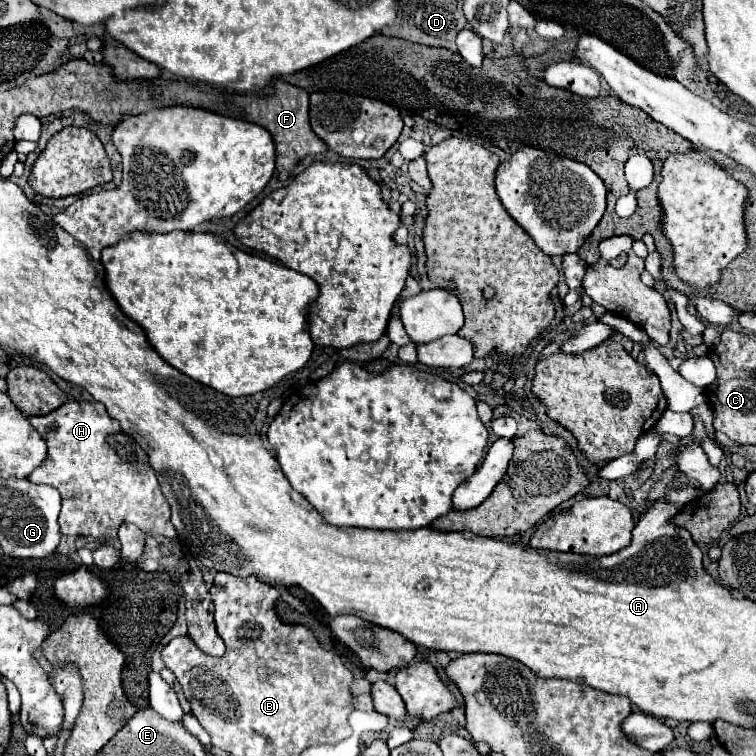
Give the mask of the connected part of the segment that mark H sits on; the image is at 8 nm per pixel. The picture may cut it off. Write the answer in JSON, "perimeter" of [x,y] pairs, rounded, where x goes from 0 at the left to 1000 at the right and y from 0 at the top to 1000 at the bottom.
{"perimeter":[[[90,530],[90,533],[85,533],[82,538],[77,538],[74,544],[69,544],[69,546],[63,546],[63,549],[42,549],[42,552],[37,552],[37,557],[42,560],[42,565],[58,578],[58,583],[63,586],[63,604],[61,604],[61,610],[56,612],[56,615],[50,615],[40,628],[37,628],[37,636],[42,636],[42,639],[63,639],[63,642],[69,642],[69,644],[74,644],[77,649],[79,649],[79,655],[82,655],[82,676],[79,676],[79,702],[85,705],[85,708],[111,708],[111,710],[153,710],[153,702],[156,702],[156,697],[161,694],[161,692],[177,692],[180,697],[185,697],[190,705],[196,705],[196,708],[217,708],[217,710],[233,710],[233,700],[230,700],[230,694],[225,692],[225,668],[222,668],[222,663],[217,660],[217,655],[214,655],[214,649],[212,649],[212,644],[209,644],[209,636],[206,636],[206,626],[204,626],[204,620],[198,620],[198,615],[193,612],[193,599],[188,597],[188,591],[177,583],[177,578],[172,578],[169,573],[164,573],[161,567],[159,567],[159,560],[156,557],[151,557],[143,546],[140,546],[140,538],[135,536],[135,533],[130,533],[130,530],[108,530],[108,533],[103,533],[103,530]]]}

